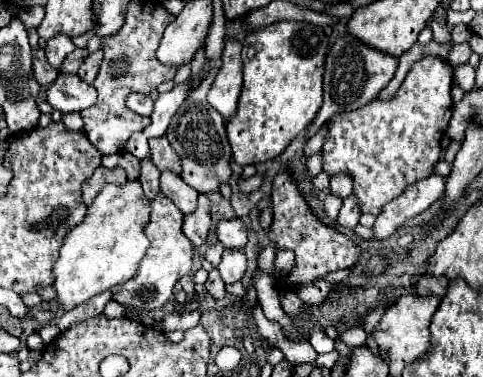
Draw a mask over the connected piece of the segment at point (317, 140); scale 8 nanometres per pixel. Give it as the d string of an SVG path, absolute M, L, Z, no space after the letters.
M325 122L325 124L321 126L321 130L319 130L317 134L313 134L313 136L309 138L309 142L305 144L305 154L309 154L309 156L317 154L317 152L321 150L321 146L323 146L325 138L329 136L329 130L331 130L331 126L329 126L329 122Z

